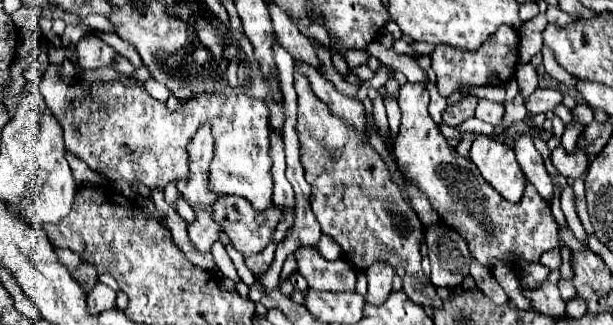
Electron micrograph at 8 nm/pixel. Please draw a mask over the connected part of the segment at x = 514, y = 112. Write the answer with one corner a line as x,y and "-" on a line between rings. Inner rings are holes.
518,93
512,102
505,102
505,115
500,124
501,132
507,131
513,123
523,120
528,111
525,107
524,98

